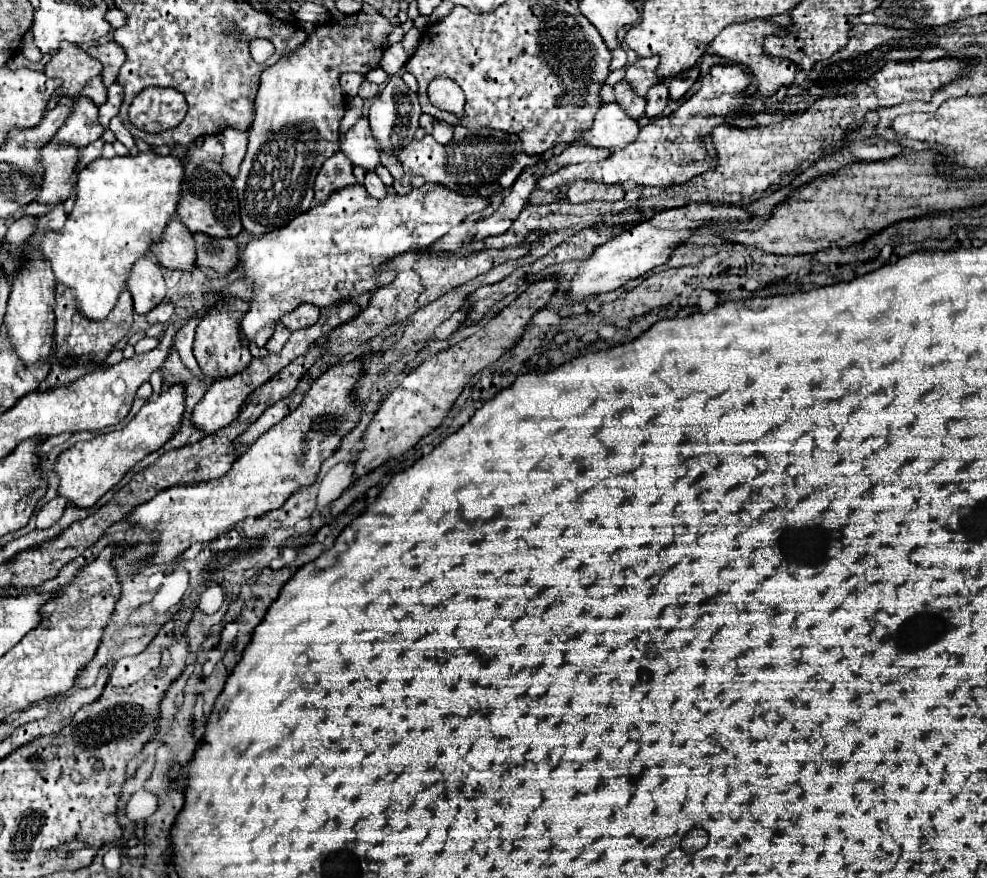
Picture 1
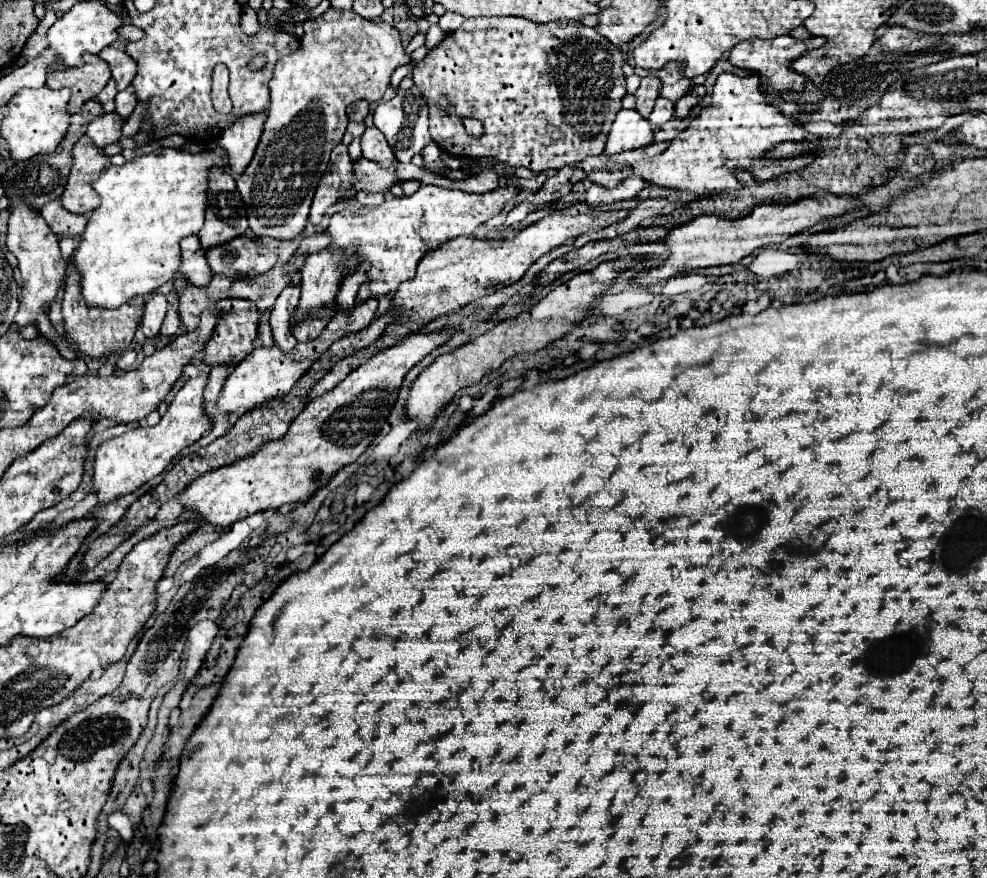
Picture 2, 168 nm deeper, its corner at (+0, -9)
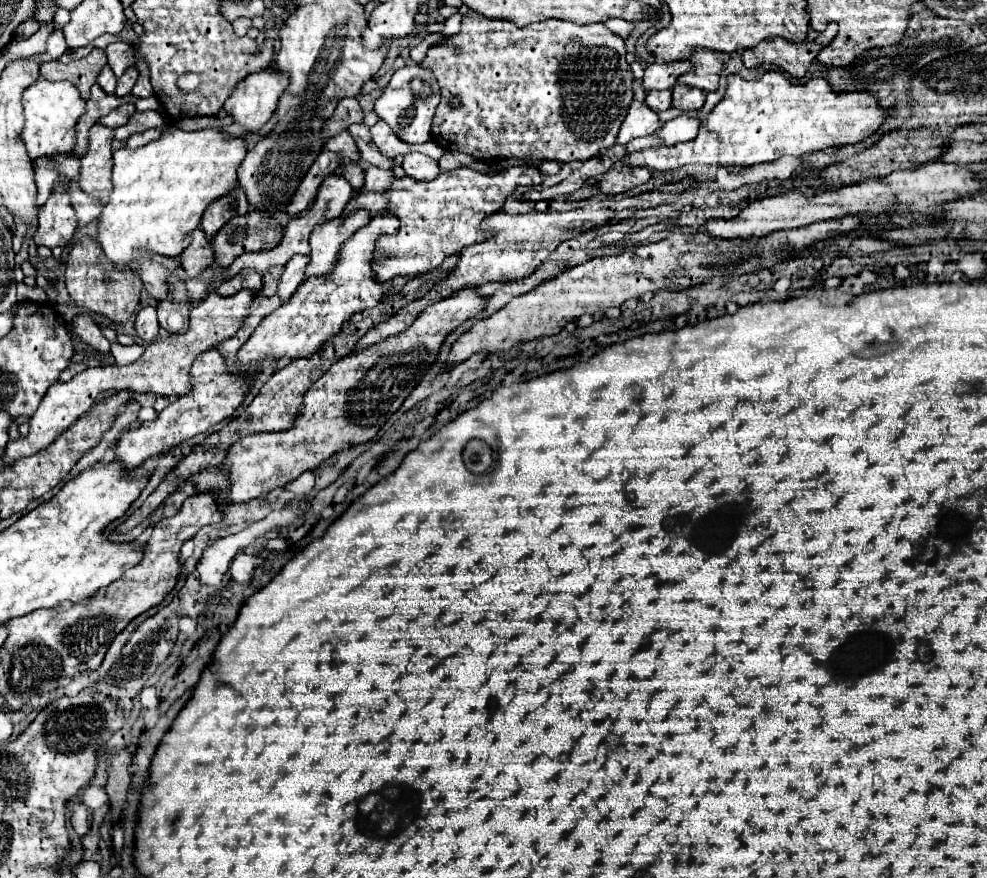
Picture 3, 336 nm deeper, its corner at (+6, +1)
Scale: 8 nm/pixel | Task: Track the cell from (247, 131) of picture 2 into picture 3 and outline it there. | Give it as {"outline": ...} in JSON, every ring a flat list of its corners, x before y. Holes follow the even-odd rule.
{"outline":[[270,63,264,71,244,77,224,103,226,113,250,131,260,129,270,119,288,87,288,75,276,71,274,65,276,63]]}

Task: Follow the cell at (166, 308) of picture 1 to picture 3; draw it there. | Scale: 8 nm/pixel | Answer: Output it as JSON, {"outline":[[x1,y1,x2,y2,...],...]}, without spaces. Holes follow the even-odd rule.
{"outline":[[180,281,178,293,158,301,158,321,168,333,184,333,188,329,188,299,184,281]]}

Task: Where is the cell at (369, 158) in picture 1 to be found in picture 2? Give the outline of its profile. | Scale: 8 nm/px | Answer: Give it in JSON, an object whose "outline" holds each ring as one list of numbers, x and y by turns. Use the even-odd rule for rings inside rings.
{"outline":[[368,127,364,131,364,135,360,137,360,147,362,147,362,155,366,159,378,161,378,163,390,163,390,159,394,159,390,145,386,143,384,135,376,127]]}

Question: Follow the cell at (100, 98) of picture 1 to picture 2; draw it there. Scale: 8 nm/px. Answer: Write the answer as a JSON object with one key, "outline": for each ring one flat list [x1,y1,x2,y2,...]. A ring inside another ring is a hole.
{"outline":[[110,79,108,83,106,83,106,87,98,93,98,97,96,97,96,101,102,105,102,109,104,109,104,113,112,113,114,111,114,97,116,97,116,87,114,87,114,81]]}

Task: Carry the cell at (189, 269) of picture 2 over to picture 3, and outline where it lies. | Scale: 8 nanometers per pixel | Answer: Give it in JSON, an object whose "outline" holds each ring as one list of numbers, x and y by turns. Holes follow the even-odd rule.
{"outline":[[200,227,194,231,192,243,182,253,180,263,182,263,184,271,188,273,188,277,192,277,192,279,196,279,208,267,218,267,212,243,208,243,208,239,206,239,206,235,204,235,204,231]]}

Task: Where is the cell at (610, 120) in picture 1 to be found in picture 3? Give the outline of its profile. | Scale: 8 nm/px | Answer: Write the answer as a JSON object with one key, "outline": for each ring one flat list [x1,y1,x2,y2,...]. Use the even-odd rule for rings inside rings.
{"outline":[[632,101,628,115,624,119,624,125,620,127,618,133,618,143,626,145,628,141,636,139,636,137,646,137,656,133,662,127,658,113,652,111,644,101]]}

